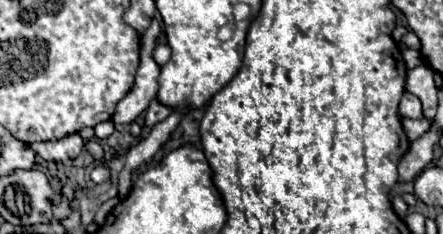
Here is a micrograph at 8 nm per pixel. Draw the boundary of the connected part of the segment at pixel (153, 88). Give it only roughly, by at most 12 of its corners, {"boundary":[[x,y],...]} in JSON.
{"boundary":[[153,18],[141,38],[135,86],[117,104],[113,122],[131,124],[157,96],[153,50],[161,24]]}

